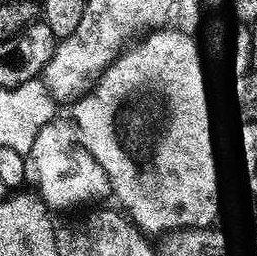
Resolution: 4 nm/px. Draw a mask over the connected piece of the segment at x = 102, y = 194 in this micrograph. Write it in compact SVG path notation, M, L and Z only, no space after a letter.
M55 123L44 126L39 131L31 149L24 155L24 182L31 186L50 210L69 209L89 200L107 199L111 194L111 185L105 171L95 162L81 163L74 151L74 140Z

